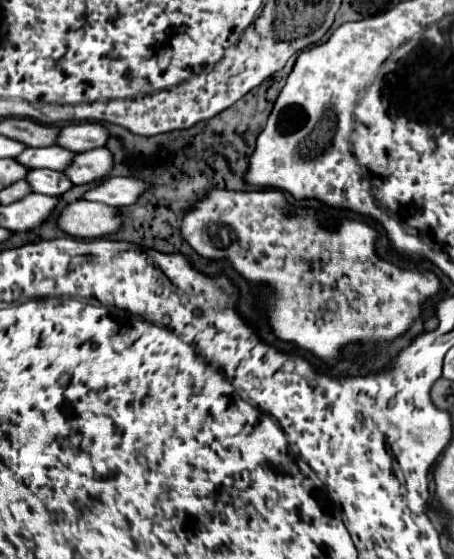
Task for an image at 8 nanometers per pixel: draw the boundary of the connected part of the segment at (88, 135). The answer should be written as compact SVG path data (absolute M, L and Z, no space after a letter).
M74 123L74 125L66 125L58 137L58 145L66 147L70 151L82 153L82 151L90 151L90 149L98 149L98 145L106 147L110 139L110 131L100 125L100 123Z

